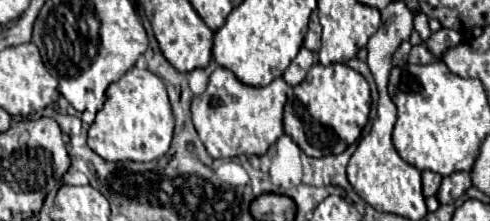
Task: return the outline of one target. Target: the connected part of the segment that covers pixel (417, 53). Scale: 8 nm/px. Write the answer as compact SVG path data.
M419 44L419 46L411 48L411 52L409 52L409 64L429 64L429 62L433 62L433 56L425 48L425 44Z

